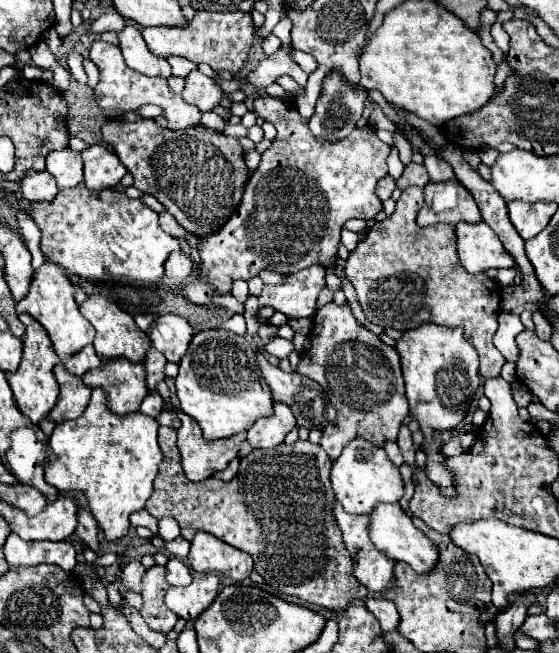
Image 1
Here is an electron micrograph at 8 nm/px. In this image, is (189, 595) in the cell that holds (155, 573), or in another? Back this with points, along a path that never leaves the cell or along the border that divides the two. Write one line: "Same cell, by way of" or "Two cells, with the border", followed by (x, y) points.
Two cells, with the border (170, 586), (169, 590), (167, 590), (164, 601), (167, 605), (167, 608), (171, 609), (172, 613), (178, 614), (180, 618)

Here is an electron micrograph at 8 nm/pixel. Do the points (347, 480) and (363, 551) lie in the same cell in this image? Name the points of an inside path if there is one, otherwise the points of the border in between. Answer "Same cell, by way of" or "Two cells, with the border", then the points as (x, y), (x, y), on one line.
Two cells, with the border (336, 501), (339, 501), (343, 505), (343, 508), (347, 512), (350, 512), (351, 514), (369, 515)

